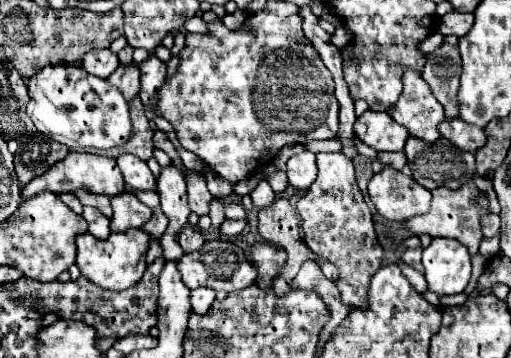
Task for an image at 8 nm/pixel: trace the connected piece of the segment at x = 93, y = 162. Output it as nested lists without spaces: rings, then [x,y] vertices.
[[[72,151],[68,157],[64,157],[64,161],[58,161],[56,165],[52,165],[52,169],[48,169],[44,175],[34,177],[28,185],[22,185],[20,203],[36,197],[36,193],[42,193],[42,191],[50,191],[50,193],[60,195],[60,193],[82,189],[82,187],[92,193],[104,193],[108,197],[122,193],[124,191],[124,177],[120,177],[120,169],[116,169],[116,159],[104,157],[104,155],[94,155],[94,153]]]

